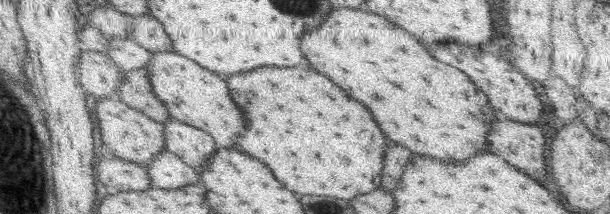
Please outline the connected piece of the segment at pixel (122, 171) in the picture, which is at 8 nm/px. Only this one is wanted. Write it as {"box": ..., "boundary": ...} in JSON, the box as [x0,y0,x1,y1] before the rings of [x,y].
{"box":[94,153,150,193],"boundary":[[[102,153],[94,166],[97,185],[104,193],[110,191],[144,191],[150,187],[150,176],[145,165],[123,161]]]}

